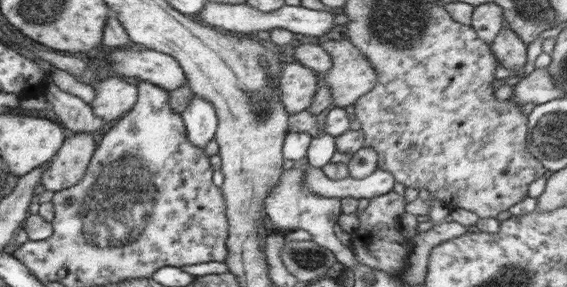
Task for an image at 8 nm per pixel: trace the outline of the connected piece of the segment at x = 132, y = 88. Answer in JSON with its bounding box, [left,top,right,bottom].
[90,75,139,123]

